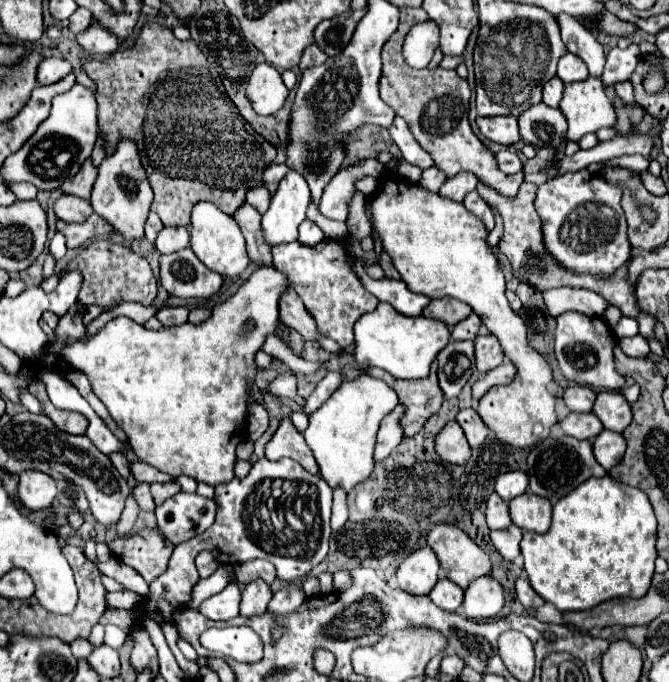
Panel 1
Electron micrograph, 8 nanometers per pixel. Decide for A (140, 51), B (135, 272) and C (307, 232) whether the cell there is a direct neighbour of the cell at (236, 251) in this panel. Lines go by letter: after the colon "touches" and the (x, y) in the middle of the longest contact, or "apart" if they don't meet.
A: touches (211, 203)
B: apart
C: apart

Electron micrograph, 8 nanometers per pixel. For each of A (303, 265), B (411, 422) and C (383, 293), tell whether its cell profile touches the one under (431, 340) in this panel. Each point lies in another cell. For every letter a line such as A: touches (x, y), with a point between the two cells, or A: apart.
A: touches (359, 318)
B: touches (401, 378)
C: touches (399, 311)

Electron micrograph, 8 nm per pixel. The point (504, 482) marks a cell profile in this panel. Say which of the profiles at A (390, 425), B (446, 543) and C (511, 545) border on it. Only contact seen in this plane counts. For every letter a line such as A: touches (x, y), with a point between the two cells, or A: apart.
A: apart
B: apart
C: apart

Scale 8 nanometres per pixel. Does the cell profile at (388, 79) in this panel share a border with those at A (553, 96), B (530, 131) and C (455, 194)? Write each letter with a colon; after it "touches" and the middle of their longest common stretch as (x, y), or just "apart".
A: apart
B: apart
C: touches (468, 172)

